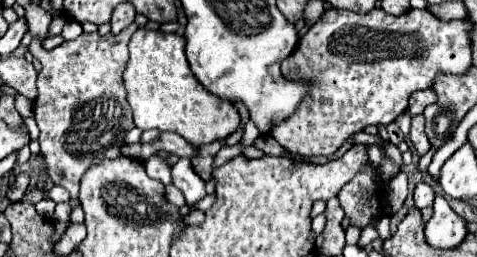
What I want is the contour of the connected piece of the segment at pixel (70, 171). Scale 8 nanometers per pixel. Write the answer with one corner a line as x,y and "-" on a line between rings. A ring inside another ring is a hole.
134,22
130,24
124,32
120,34
106,34
100,36
98,32
94,34
86,34
82,32
78,38
62,42
58,48
54,50
44,50
42,48
43,40
34,38
30,44
30,52
40,60
42,70
38,76
38,98
34,100
34,118
36,124
40,128
40,146
42,146
42,156
48,164
48,178
58,184
64,186
72,200
72,208
78,204
78,190
80,190
80,178
84,176
84,172
98,164
98,160
104,158
116,158
124,146
124,136
130,128
134,128
134,120
132,120
132,110
128,106
126,100
126,88
124,88
124,80
122,74
126,70
128,64
128,42
132,32
136,32
139,26

